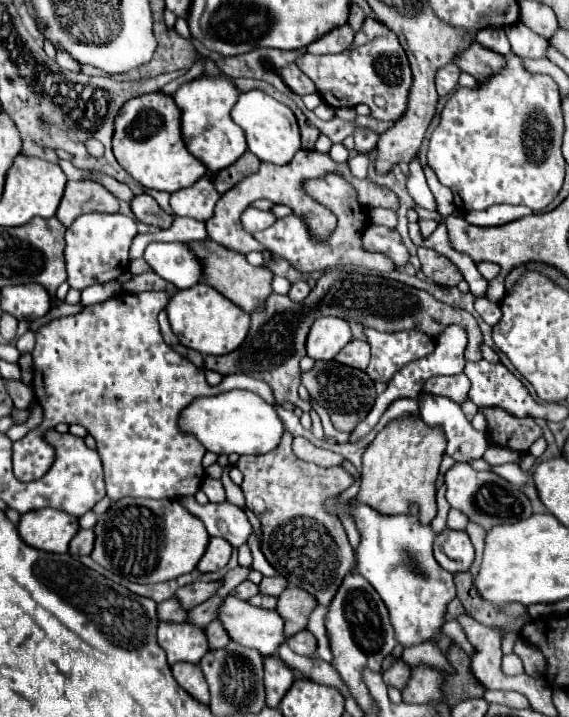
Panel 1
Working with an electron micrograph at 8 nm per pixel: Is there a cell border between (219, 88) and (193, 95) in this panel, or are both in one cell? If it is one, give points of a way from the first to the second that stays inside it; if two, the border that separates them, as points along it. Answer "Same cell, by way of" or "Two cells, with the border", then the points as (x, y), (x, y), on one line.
Same cell, by way of (206, 88)

